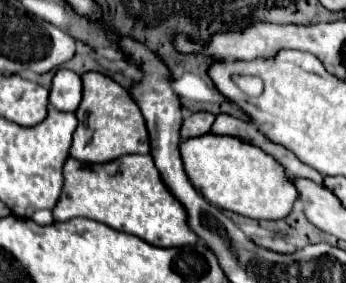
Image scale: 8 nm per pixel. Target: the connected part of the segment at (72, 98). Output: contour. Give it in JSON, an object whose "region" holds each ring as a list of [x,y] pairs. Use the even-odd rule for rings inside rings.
{"region":[[[60,69],[50,85],[50,103],[58,111],[76,111],[82,99],[80,75],[68,69]]]}

